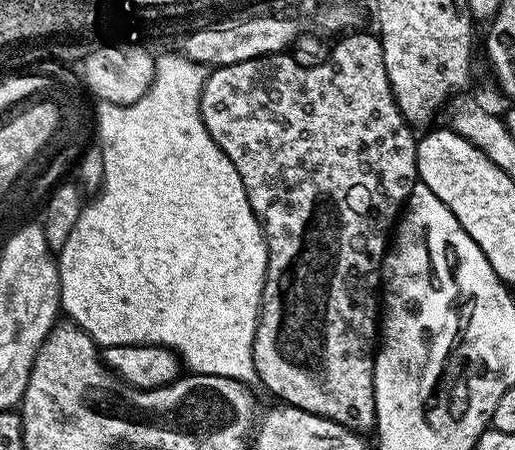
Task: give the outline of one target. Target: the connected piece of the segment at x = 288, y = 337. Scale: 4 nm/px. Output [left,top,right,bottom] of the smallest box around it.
[199,29,417,433]

